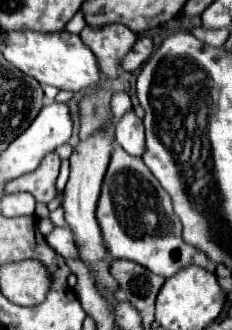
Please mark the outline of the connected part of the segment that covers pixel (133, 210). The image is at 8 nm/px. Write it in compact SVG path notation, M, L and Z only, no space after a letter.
M115 146L111 154L111 164L107 168L101 198L97 204L97 222L105 234L105 246L109 256L139 262L147 270L171 278L187 266L201 266L215 272L215 264L205 258L199 250L181 240L181 224L171 208L171 198L165 194L161 184L153 178L151 170L141 158L133 158Z

